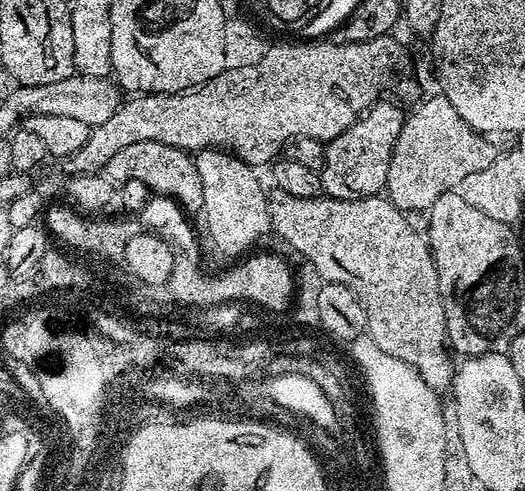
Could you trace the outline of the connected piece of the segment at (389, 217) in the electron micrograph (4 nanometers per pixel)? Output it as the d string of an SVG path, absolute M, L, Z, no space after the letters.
M275 190L269 201L272 231L276 235L279 233L303 257L306 265L323 277L324 282L340 282L353 288L365 308L366 333L375 341L377 348L389 352L389 356L397 356L397 360L405 360L405 364L413 367L429 388L436 392L446 391L452 385L453 363L452 355L445 349L448 345L447 320L439 295L437 268L426 237L407 223L408 215L395 207L387 196L337 200L326 196L289 196L289 192Z

